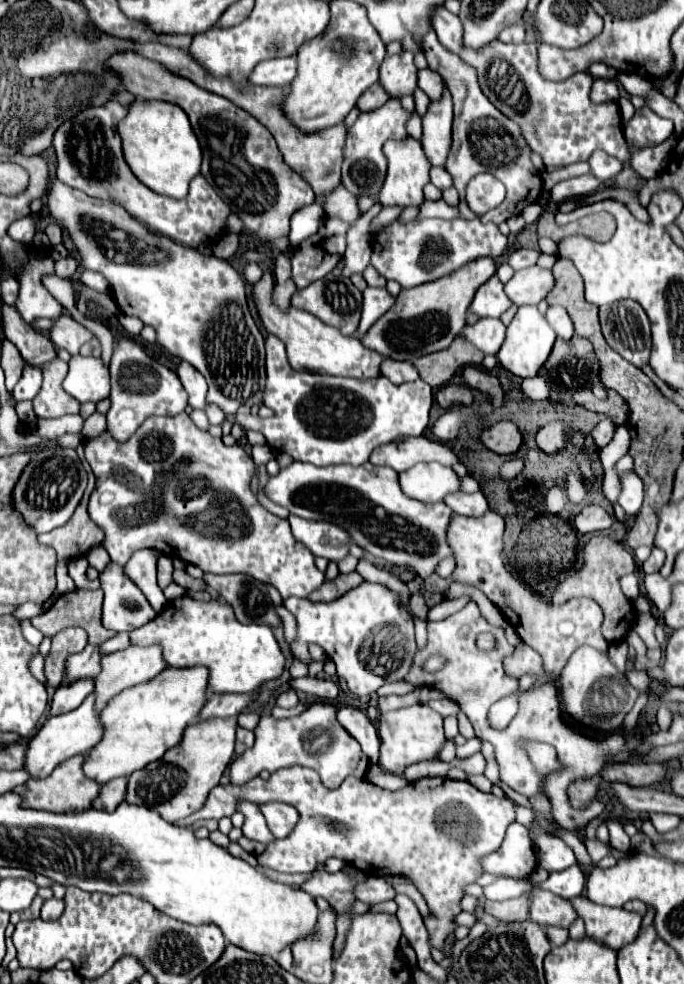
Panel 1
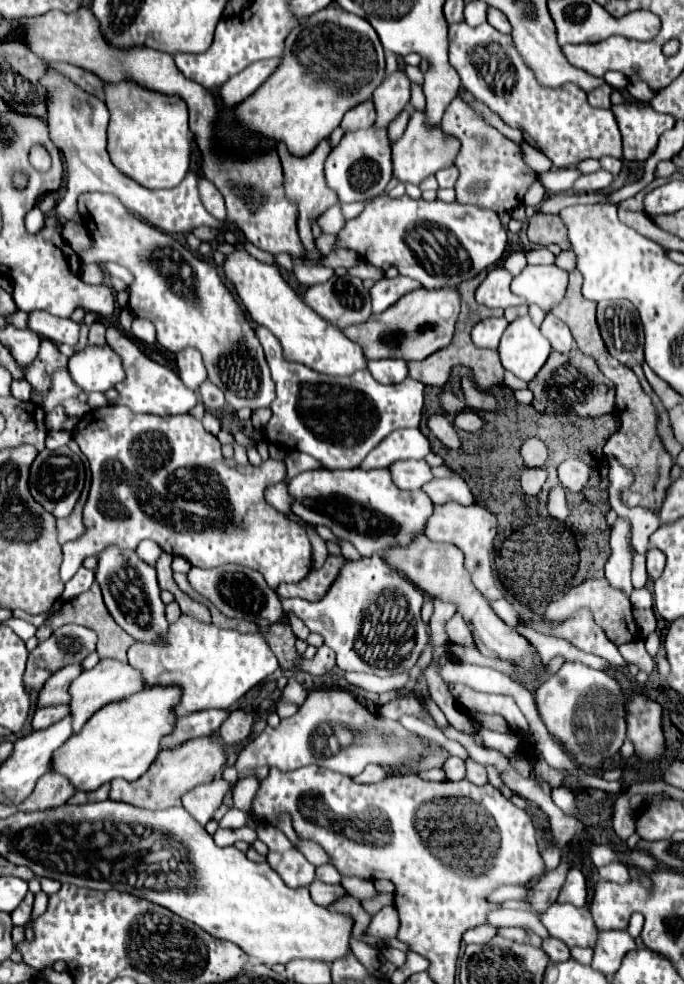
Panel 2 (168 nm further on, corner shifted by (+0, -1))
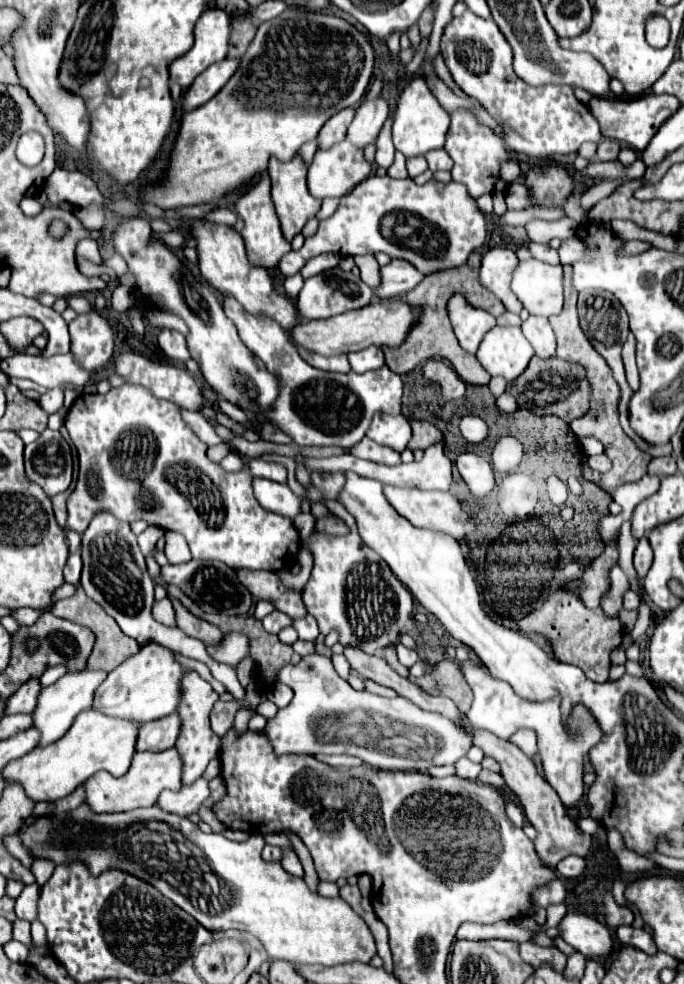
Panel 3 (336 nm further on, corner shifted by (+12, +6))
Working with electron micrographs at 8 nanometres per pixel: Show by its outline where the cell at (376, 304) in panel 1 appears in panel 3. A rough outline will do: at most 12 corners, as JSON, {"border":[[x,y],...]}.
{"border":[[402,259],[380,269],[382,301],[408,293],[424,275]]}

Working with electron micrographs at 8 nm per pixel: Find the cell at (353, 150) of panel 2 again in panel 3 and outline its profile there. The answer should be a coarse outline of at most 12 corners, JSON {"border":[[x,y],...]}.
{"border":[[344,139],[316,151],[310,195],[340,199],[372,175],[362,149]]}

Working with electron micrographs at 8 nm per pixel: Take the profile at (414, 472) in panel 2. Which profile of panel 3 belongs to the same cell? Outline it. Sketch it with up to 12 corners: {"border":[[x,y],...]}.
{"border":[[360,439],[352,455],[384,465],[398,465],[400,453]]}

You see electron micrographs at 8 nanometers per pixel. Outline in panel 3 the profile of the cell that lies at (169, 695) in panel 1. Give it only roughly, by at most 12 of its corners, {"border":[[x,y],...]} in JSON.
{"border":[[94,709],[2,775],[36,803],[98,771],[122,777],[138,723]]}

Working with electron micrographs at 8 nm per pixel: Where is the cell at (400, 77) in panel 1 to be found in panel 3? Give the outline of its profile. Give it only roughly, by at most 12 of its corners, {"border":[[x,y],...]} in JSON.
{"border":[[382,97],[362,103],[346,139],[366,147],[378,139],[388,117]]}

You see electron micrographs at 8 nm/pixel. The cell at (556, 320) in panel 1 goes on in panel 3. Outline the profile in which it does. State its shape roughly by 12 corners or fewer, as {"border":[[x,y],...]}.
{"border":[[528,317],[522,331],[540,359],[556,353],[546,317]]}

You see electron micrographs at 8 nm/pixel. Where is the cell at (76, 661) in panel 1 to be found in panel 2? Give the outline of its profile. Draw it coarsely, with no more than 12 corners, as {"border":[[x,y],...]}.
{"border":[[82,662],[62,666],[46,682],[38,704],[68,704],[70,682],[82,674]]}

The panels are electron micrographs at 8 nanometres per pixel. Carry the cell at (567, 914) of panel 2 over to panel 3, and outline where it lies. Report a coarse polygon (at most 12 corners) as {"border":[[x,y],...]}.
{"border":[[570,911],[562,939],[588,959],[614,951],[610,929],[592,915]]}

